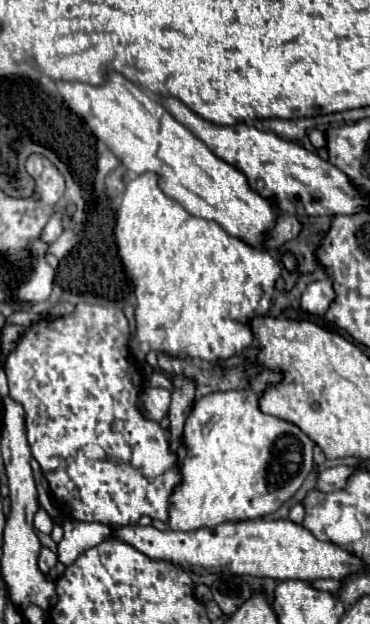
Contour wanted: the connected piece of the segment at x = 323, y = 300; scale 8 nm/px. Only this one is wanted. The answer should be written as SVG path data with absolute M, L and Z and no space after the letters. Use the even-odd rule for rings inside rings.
M330 279L314 281L302 293L302 309L314 315L324 315L332 299L334 299L334 289L330 285Z

